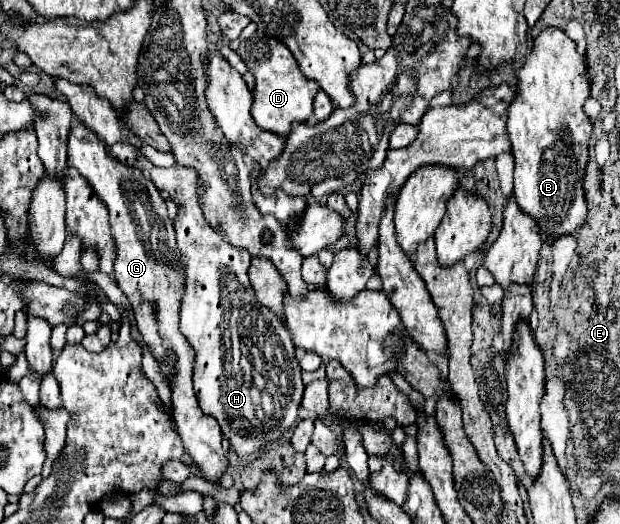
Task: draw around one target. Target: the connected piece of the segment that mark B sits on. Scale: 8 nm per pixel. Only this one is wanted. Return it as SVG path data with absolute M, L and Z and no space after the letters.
M544 29L526 57L526 63L516 71L518 91L508 107L508 135L514 155L514 199L520 209L532 215L548 241L558 235L574 233L586 219L586 199L582 191L584 167L588 163L588 139L592 133L592 123L584 113L584 103L590 97L590 81L586 77L586 59L578 53L576 43L560 29Z

